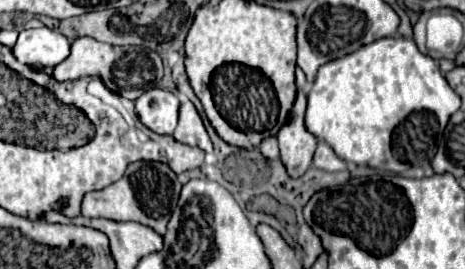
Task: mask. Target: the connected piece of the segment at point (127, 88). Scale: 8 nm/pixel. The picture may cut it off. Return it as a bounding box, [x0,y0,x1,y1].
[53,37,163,101]

